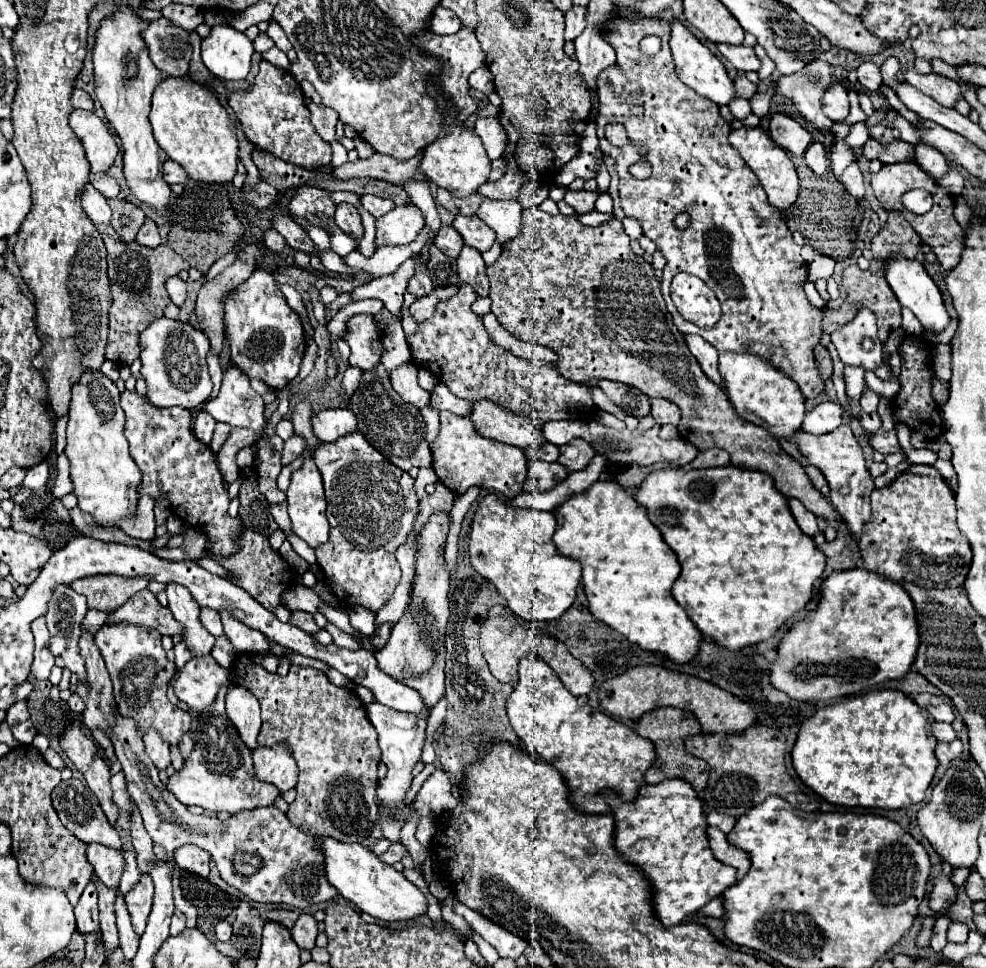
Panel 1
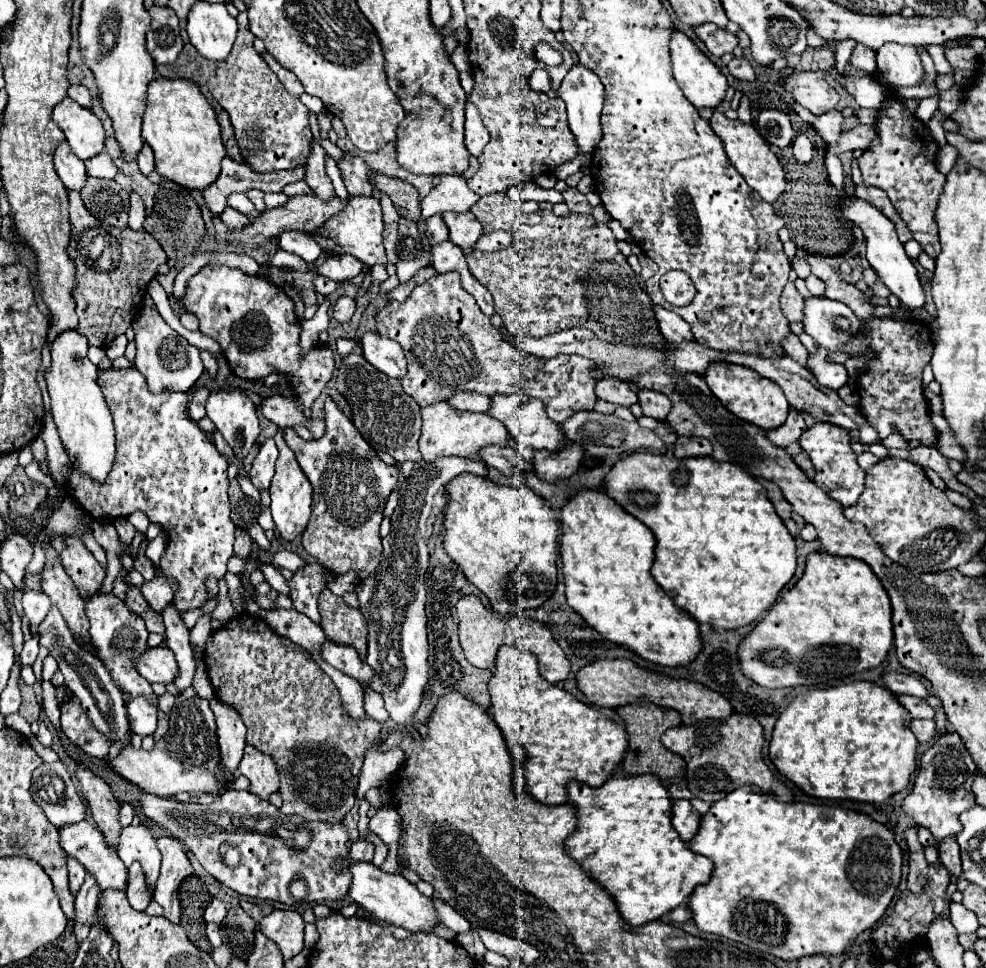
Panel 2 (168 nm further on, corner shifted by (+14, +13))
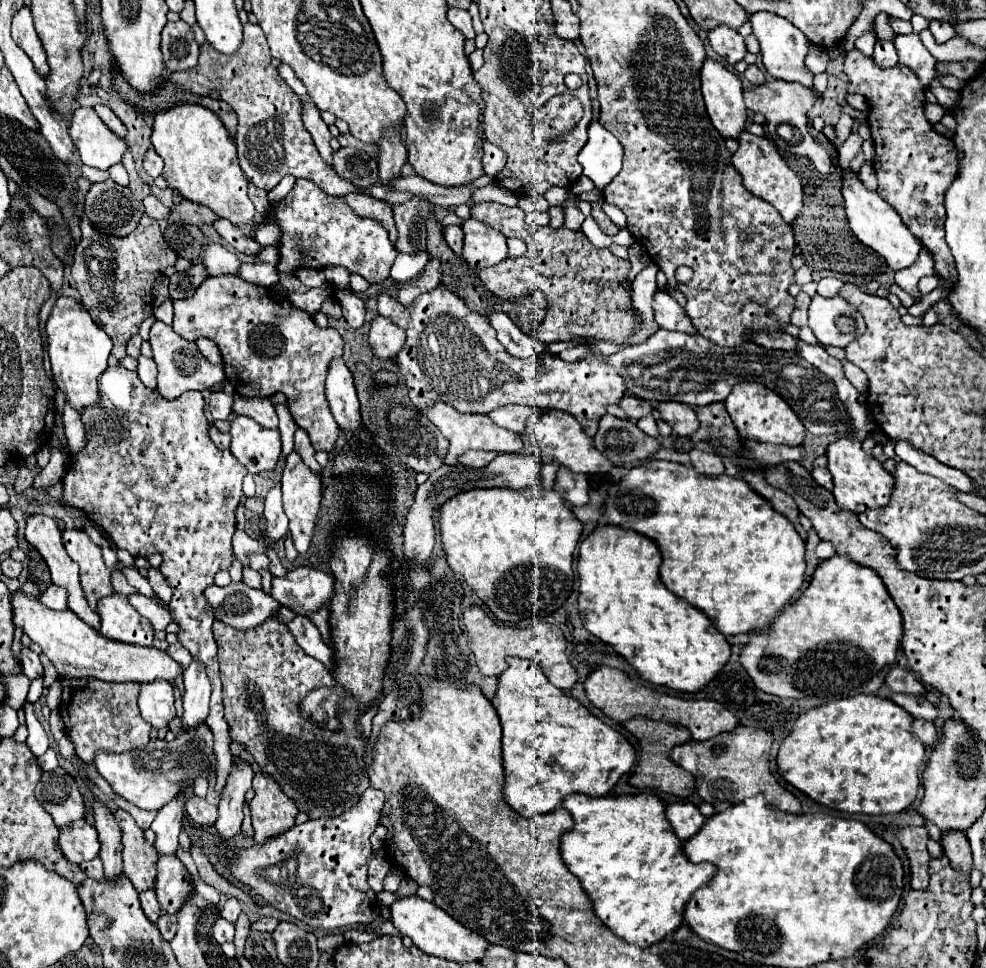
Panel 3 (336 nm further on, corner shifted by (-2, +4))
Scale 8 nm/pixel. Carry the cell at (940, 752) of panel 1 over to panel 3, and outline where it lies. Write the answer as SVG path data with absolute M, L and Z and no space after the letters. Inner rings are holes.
M914 719L912 723L912 733L924 743L924 745L934 745L938 741L938 731L936 727L930 723L930 721L924 721L924 719Z

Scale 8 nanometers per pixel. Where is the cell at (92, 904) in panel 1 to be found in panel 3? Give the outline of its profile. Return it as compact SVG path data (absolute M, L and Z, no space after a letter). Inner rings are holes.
M96 857L94 861L84 861L84 863L80 865L80 869L82 869L88 877L92 877L92 879L100 879L100 877L102 877L102 859Z

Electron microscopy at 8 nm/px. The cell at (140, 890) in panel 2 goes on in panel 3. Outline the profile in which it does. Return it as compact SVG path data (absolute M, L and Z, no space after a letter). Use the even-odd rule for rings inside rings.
M166 855L158 859L158 875L156 875L156 895L162 905L162 915L176 915L180 907L192 895L194 885L192 877L186 871L184 863L176 855Z

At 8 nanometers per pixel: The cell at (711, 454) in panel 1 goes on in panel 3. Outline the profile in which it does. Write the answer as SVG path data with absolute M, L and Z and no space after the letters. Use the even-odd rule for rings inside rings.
M692 447L692 451L688 451L690 455L690 461L692 461L692 467L702 473L702 475L708 475L708 477L718 477L724 473L724 463L718 455L714 453L704 453L696 447Z

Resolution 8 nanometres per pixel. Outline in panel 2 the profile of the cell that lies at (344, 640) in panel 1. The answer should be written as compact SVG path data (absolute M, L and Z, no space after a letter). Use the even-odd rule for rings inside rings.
M310 562L302 570L294 572L294 578L288 582L292 592L290 598L294 600L294 608L302 614L306 614L310 620L320 624L322 616L318 612L318 594L328 584L328 570L324 570L320 564Z

